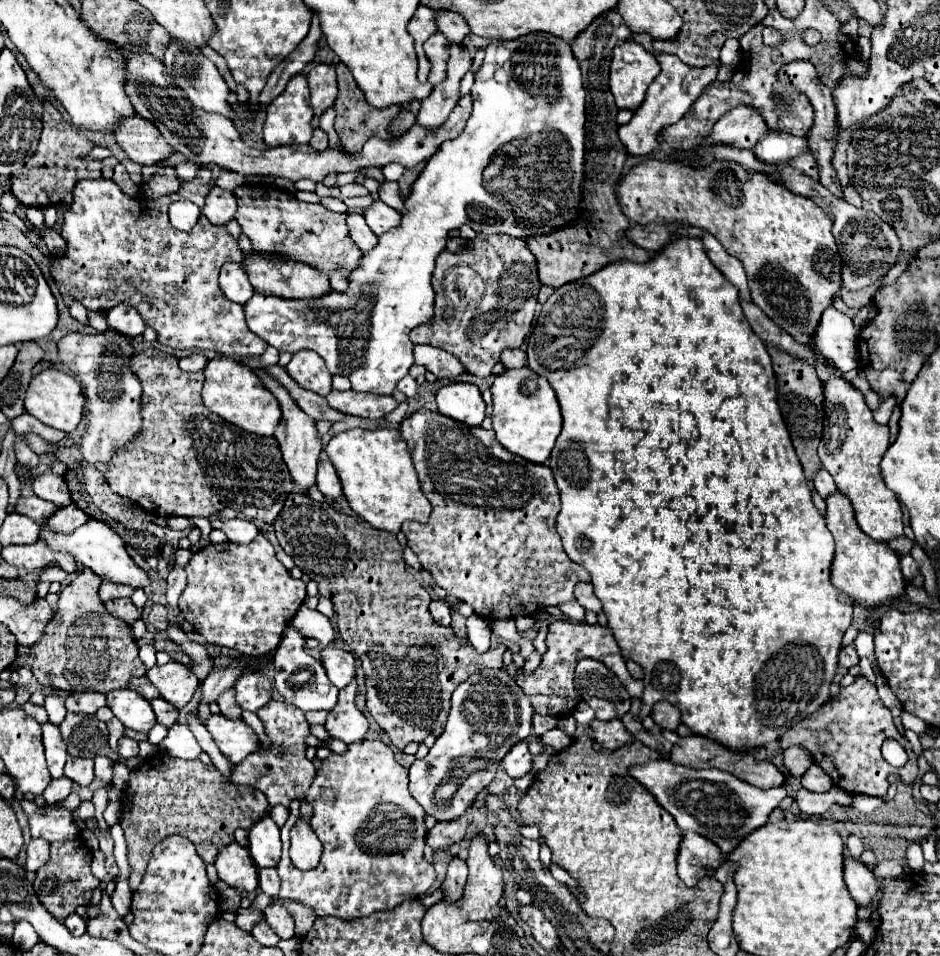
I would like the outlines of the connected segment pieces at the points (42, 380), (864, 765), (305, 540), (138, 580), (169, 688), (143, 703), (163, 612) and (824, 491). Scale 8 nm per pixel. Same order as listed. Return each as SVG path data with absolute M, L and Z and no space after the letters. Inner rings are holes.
M49 368L49 370L43 370L41 374L37 374L29 388L27 388L27 394L25 394L25 410L39 418L43 424L55 428L55 430L63 430L63 432L73 432L81 418L83 418L83 412L85 412L85 396L83 396L83 390L81 390L81 384L65 374L65 372L59 372L55 368Z
M857 676L851 686L841 688L821 708L817 708L817 712L811 712L801 724L787 730L779 742L781 750L787 750L795 744L809 750L815 764L819 764L829 774L833 784L849 794L885 796L889 788L889 774L899 774L905 784L913 784L919 774L917 758L909 740L895 728L891 712L883 706L877 688L865 676ZM889 738L897 740L909 756L909 762L903 768L889 766L881 756L881 744Z
M289 494L287 504L273 526L285 526L285 530L291 526L291 546L281 546L293 558L295 566L317 582L319 594L333 602L341 640L359 656L365 670L367 710L399 750L411 742L423 742L429 734L439 736L447 722L453 690L477 670L503 666L503 652L507 648L503 642L493 640L491 648L485 654L479 654L467 640L461 640L451 628L443 628L431 618L431 596L403 562L403 548L397 542L397 534L381 532L361 518L357 520L355 516L339 514L331 506L315 502L305 494Z
M89 518L87 524L83 524L79 530L75 530L71 534L55 534L55 532L43 528L41 536L53 550L75 556L75 560L81 566L91 568L101 580L111 580L115 584L127 584L131 588L147 588L151 584L151 576L133 562L133 558L125 550L125 542L121 540L121 536L117 536L105 522Z
M171 660L165 666L153 666L145 674L153 686L161 692L161 696L171 702L175 708L183 708L199 688L197 676L189 666Z
M131 688L109 692L107 706L131 730L149 732L157 724L151 704Z
M155 604L149 612L149 624L155 628L155 630L167 630L169 626L169 618L167 618L167 608L161 606L161 604Z
M821 468L819 472L817 472L817 478L813 478L813 484L815 484L815 488L817 488L817 492L821 494L821 498L827 498L831 492L835 492L835 482L833 482L833 478L829 476L829 472L825 470L825 468Z

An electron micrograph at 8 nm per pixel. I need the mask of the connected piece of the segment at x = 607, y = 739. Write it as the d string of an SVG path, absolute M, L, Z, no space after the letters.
M593 718L589 722L589 728L593 730L591 738L595 744L607 748L607 750L617 750L621 746L625 746L627 742L631 742L631 734L625 730L621 720L611 720L611 722L601 722L597 718Z

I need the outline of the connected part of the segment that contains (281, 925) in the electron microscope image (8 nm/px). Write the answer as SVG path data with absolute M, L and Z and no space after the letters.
M269 904L265 910L263 910L263 916L265 916L265 920L267 920L267 924L271 926L271 930L279 936L279 938L283 938L283 940L287 940L287 938L293 938L293 918L291 918L291 914L289 914L289 910L287 908L283 908L281 904Z

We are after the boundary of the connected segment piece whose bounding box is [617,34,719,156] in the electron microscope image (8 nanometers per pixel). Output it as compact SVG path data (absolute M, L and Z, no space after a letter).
M633 34L633 38L645 50L649 50L657 58L657 62L661 64L661 74L649 86L645 102L635 110L633 118L625 126L618 126L617 128L619 140L625 144L627 154L631 154L631 156L643 156L643 154L653 154L653 152L659 150L659 138L657 138L659 132L665 126L675 124L677 120L681 120L681 116L691 108L691 104L701 96L701 92L715 80L719 64L711 64L707 68L693 68L693 66L683 64L673 54L657 54L653 50L653 42L649 40L647 34Z

